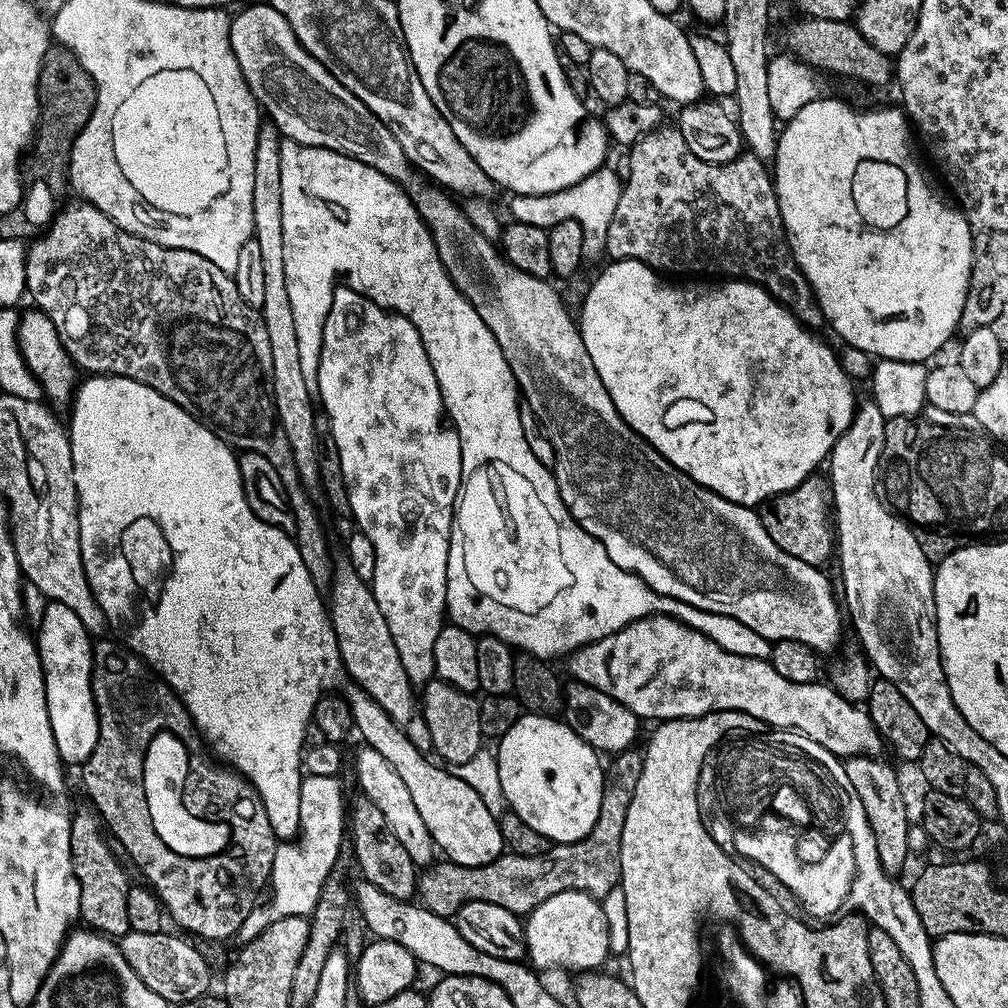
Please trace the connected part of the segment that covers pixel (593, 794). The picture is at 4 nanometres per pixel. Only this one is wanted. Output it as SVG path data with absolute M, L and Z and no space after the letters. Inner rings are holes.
M535 714L521 715L518 722L514 722L514 726L510 726L510 730L506 730L506 734L499 737L496 748L496 776L500 779L500 792L504 795L507 807L514 814L518 814L518 818L522 818L522 822L526 822L526 826L531 826L533 830L538 830L538 834L542 834L549 842L557 844L572 844L575 840L580 840L586 834L590 834L590 830L594 826L594 822L600 813L600 803L602 802L602 790L604 789L605 769L600 768L601 757L595 748L592 748L582 738L578 738L578 734L574 734L574 730L567 722L560 718L551 716L538 716Z

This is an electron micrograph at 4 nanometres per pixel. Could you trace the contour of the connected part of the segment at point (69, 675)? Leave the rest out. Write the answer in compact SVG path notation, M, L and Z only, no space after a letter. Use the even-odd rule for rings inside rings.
M62 602L45 603L43 612L38 617L40 629L35 629L36 649L40 651L40 661L44 671L46 686L46 710L50 714L50 730L54 734L54 742L58 746L58 754L65 765L83 766L90 754L95 750L100 737L100 709L94 702L92 693L92 646L94 638L82 626L78 614L70 610L70 606L62 606Z

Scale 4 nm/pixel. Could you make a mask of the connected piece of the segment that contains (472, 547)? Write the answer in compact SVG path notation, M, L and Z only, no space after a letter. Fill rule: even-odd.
M281 139L280 153L282 154L282 262L286 270L286 291L290 293L290 307L294 313L294 331L298 337L298 355L301 360L302 374L306 377L306 386L314 394L318 393L318 362L322 350L324 323L328 317L328 308L332 304L334 290L341 284L343 287L353 288L356 292L361 292L366 298L370 298L375 304L388 309L389 312L396 312L400 316L406 317L410 322L414 322L414 326L422 338L422 346L426 346L430 366L436 368L438 390L444 397L445 413L450 417L453 425L460 424L456 426L458 426L460 433L462 474L460 475L460 495L456 498L456 506L452 514L452 537L450 538L448 569L446 570L446 578L448 579L446 586L447 619L473 634L497 636L498 639L511 644L513 649L528 652L531 656L537 656L538 659L548 662L553 659L551 656L567 657L578 648L584 648L596 640L601 640L618 630L622 630L630 622L659 614L661 616L673 616L674 619L682 620L690 627L697 628L699 632L706 634L714 642L718 642L718 646L730 650L730 654L749 656L755 660L768 660L772 655L772 644L766 638L762 638L762 634L754 634L754 630L750 630L750 626L742 626L742 622L729 616L703 612L686 602L678 602L678 598L659 596L650 586L646 586L646 582L642 582L642 578L638 578L633 572L627 572L614 566L614 562L610 562L610 554L606 554L602 542L598 542L593 536L586 534L586 530L580 528L580 523L572 517L568 512L568 507L562 502L553 469L547 464L538 462L538 458L534 458L534 453L530 451L529 444L524 440L524 431L518 422L516 377L509 373L508 362L501 357L500 346L496 344L494 334L490 334L486 322L482 322L476 307L454 286L450 274L438 258L438 250L434 246L434 238L430 234L430 230L424 225L424 219L417 214L407 192L386 174L374 170L374 166L370 166L366 162L358 162L353 156L335 152L329 148L315 148L314 146L299 144L293 140Z

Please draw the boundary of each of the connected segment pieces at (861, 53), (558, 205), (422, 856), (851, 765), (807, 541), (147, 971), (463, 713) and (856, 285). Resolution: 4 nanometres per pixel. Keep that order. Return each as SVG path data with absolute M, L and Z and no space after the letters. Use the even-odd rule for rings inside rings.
M800 18L797 24L788 28L783 46L809 68L821 72L833 72L836 76L853 76L864 84L884 84L894 76L893 61L878 46L870 46L866 38L847 20L827 20L826 18ZM821 68L821 70L820 70Z
M605 166L582 178L582 182L557 192L537 196L513 195L509 199L512 201L509 202L508 208L512 211L513 221L539 228L549 229L558 222L567 220L578 222L584 231L584 255L592 258L604 252L606 230L610 230L610 218L614 218L614 210L618 207L621 187L621 177L616 177L616 172L611 166Z
M367 746L361 749L354 762L359 790L364 791L361 793L370 802L374 802L378 810L382 810L382 818L386 818L386 826L390 826L390 830L394 830L394 838L398 838L398 842L406 846L406 854L410 854L412 861L418 866L431 865L434 860L432 857L434 845L430 838L430 830L426 830L426 822L422 822L422 817L418 814L417 807L414 806L414 798L410 798L410 790L406 790L402 778L398 778L398 773L394 771L394 766L390 766L390 762L386 762L386 758L378 754L378 750Z
M869 756L849 757L845 761L844 769L855 794L861 799L874 842L877 843L879 862L888 875L897 875L911 853L908 834L910 821L898 776L890 765L882 761L883 759Z
M813 474L802 481L797 488L781 492L778 496L759 505L758 511L762 526L766 526L766 534L774 538L774 546L782 546L786 554L794 554L801 562L823 569L828 559L833 559L836 548L834 535L834 516L830 511L832 490L827 479L820 474Z
M129 930L125 936L119 937L118 943L134 974L138 974L138 978L142 978L142 982L146 982L154 994L167 1000L169 1005L183 1006L209 991L208 964L203 954L192 945L195 943L191 939L183 935L171 936L170 932L165 930L158 934L138 934Z
M433 678L423 685L419 707L432 739L431 751L445 765L468 764L480 752L480 700L473 693L463 692L447 684L445 680Z
M817 98L802 106L802 110L799 110L792 120L787 121L779 133L774 161L774 183L784 223L784 234L792 257L802 270L806 282L810 282L812 293L816 295L816 301L820 304L827 327L832 327L850 347L857 348L860 352L869 352L880 360L901 360L918 364L928 362L952 335L957 335L962 306L966 302L966 290L970 282L974 229L951 199L943 200L928 185L923 170L916 165L916 160L912 157L913 133L910 131L909 117L899 107L896 108L876 108L873 112L859 112L840 100L824 98Z

